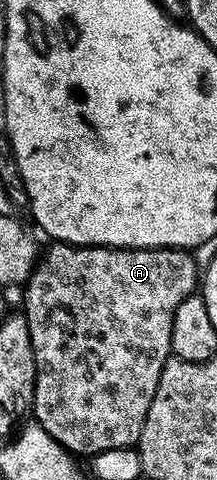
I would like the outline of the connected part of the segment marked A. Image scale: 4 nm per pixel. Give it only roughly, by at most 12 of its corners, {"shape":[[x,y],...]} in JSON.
{"shape":[[51,242],[22,289],[34,423],[135,448],[185,248]]}

